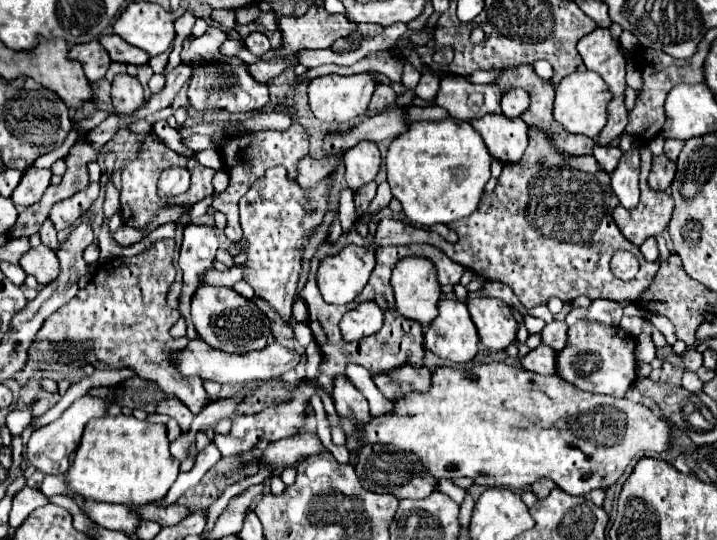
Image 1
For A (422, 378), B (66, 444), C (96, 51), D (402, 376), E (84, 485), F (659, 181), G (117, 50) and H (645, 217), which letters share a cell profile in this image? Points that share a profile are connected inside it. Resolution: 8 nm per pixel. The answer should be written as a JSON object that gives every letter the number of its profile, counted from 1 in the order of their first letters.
{"A":1,"B":2,"C":3,"D":1,"E":4,"F":5,"G":6,"H":7}

